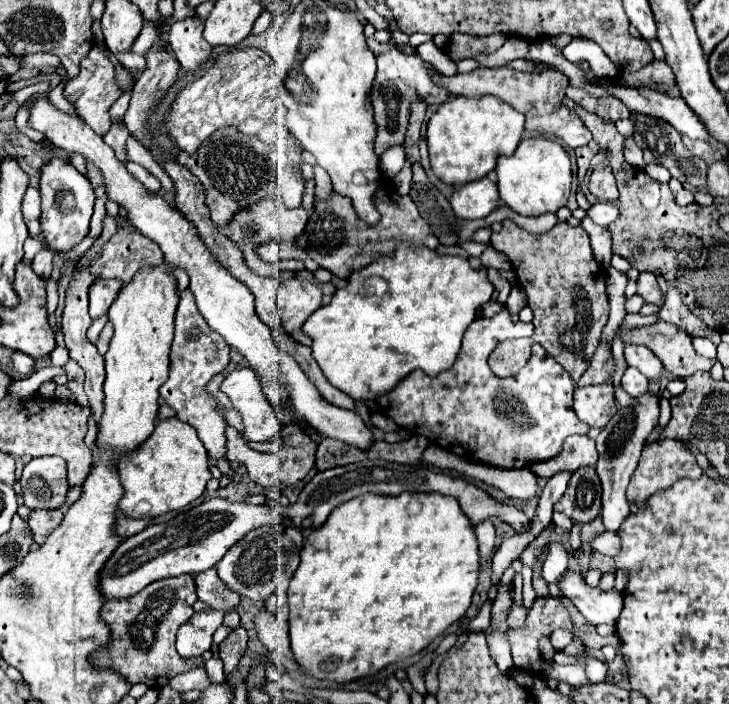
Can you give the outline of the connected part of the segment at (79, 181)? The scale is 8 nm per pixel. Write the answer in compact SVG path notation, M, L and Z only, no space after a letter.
M54 158L40 172L40 196L42 196L42 236L46 248L54 252L70 252L76 244L80 244L90 230L90 218L94 208L94 190L92 184L70 164Z

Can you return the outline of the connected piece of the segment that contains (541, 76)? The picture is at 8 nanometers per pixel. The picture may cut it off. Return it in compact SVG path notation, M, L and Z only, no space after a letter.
M510 66L504 68L476 68L468 74L454 74L454 76L442 76L444 86L452 92L452 96L484 96L492 94L508 104L512 104L516 110L520 110L526 116L526 128L546 132L552 136L562 138L570 148L586 146L592 140L590 130L580 122L580 118L570 112L564 104L564 90L568 88L568 78L552 68L540 68L538 72L518 72Z

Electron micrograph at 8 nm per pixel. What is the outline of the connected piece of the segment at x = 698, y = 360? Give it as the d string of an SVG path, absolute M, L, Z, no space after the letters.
M658 320L650 326L618 330L618 334L624 344L642 344L650 348L662 360L664 368L678 378L686 378L698 370L712 368L712 360L700 356L692 348L692 338L688 332L670 322Z

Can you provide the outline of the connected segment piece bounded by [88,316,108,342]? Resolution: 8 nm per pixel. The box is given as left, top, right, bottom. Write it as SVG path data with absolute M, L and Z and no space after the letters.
M100 316L100 318L96 318L96 320L90 324L90 328L88 328L88 340L90 340L90 342L96 342L96 338L100 336L100 332L102 332L102 328L104 328L106 322L108 322L108 316Z

